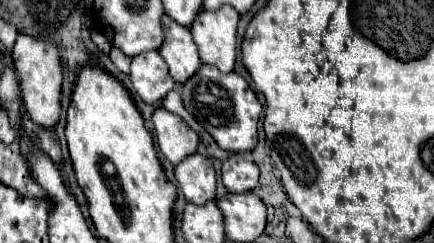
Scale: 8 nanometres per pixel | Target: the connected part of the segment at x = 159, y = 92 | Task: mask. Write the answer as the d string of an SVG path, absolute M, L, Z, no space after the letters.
M147 51L131 61L131 83L145 103L161 101L175 85L159 51Z

